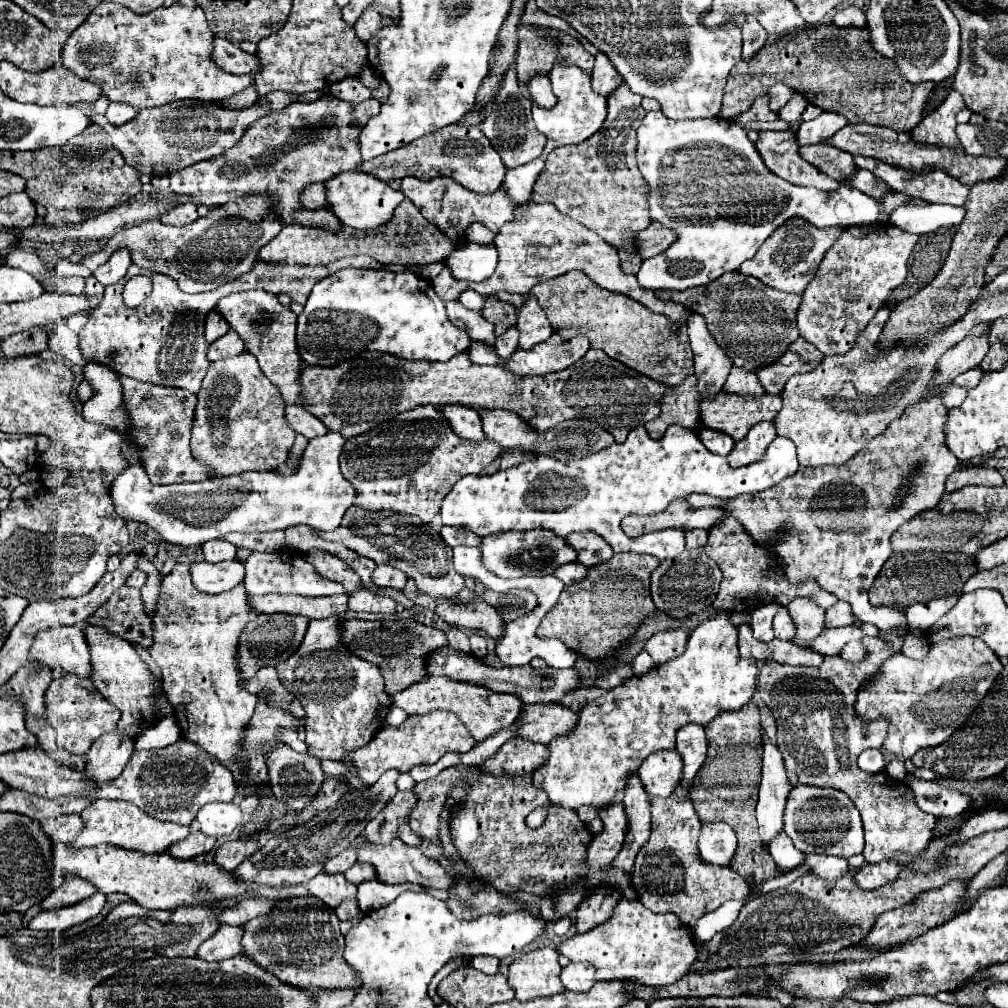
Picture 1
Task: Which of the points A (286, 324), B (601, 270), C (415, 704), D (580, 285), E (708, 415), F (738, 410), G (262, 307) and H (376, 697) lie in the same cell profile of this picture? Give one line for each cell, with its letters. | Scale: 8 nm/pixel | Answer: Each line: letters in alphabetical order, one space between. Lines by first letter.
A G
B
C
D
E F
H

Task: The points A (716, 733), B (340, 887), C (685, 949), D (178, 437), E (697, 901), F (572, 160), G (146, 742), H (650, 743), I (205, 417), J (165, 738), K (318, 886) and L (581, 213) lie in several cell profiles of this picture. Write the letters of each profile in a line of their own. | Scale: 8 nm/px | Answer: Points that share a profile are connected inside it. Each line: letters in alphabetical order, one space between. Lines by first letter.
A
B K
C
D
E
F L
G J
H
I

